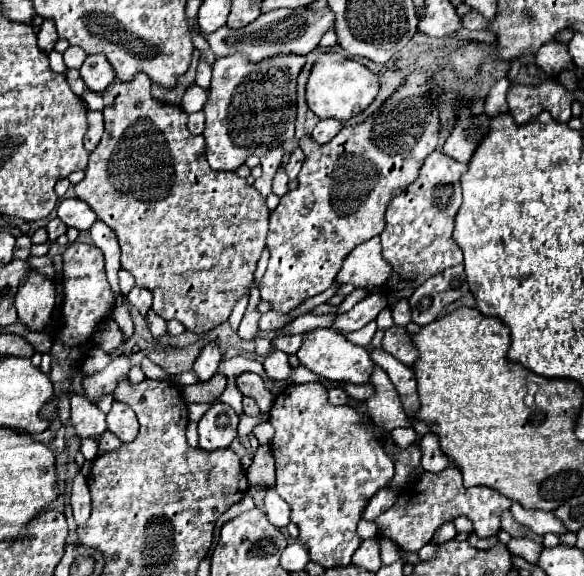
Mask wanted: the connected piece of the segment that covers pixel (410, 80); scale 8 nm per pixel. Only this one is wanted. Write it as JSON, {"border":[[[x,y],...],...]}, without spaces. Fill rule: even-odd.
{"border":[[[416,69],[404,77],[402,85],[382,103],[376,115],[370,115],[358,125],[344,127],[330,143],[318,145],[310,135],[300,139],[306,161],[298,175],[298,187],[288,191],[280,199],[280,205],[270,211],[270,229],[266,237],[270,261],[260,283],[260,295],[264,301],[272,303],[274,311],[288,313],[306,297],[326,291],[334,283],[334,275],[352,247],[384,231],[384,211],[388,203],[418,177],[424,159],[438,145],[442,95],[444,87],[436,81],[436,73]]]}

